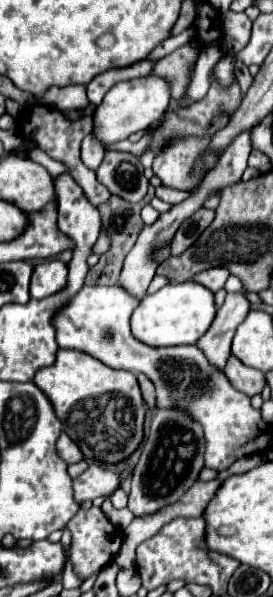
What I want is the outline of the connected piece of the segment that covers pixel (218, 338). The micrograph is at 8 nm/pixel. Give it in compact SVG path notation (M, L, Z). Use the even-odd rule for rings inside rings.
M243 289L241 293L227 293L225 303L219 307L215 321L209 327L209 333L205 333L197 341L197 347L207 355L207 359L215 367L225 367L225 361L231 355L233 333L237 331L237 325L245 321L249 311L251 303L247 299L247 289Z

